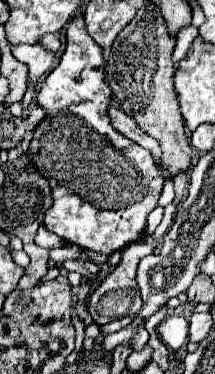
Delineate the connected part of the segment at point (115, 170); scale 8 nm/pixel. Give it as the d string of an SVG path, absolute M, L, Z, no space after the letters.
M82 16L68 24L66 38L66 50L60 64L46 76L40 86L36 102L46 112L46 116L34 130L34 138L26 156L36 172L48 180L52 190L52 206L44 214L44 226L58 234L64 242L82 250L112 254L146 236L146 218L158 204L164 176L146 148L114 130L108 116L112 90L104 80L102 50L92 42L92 38L88 38Z

